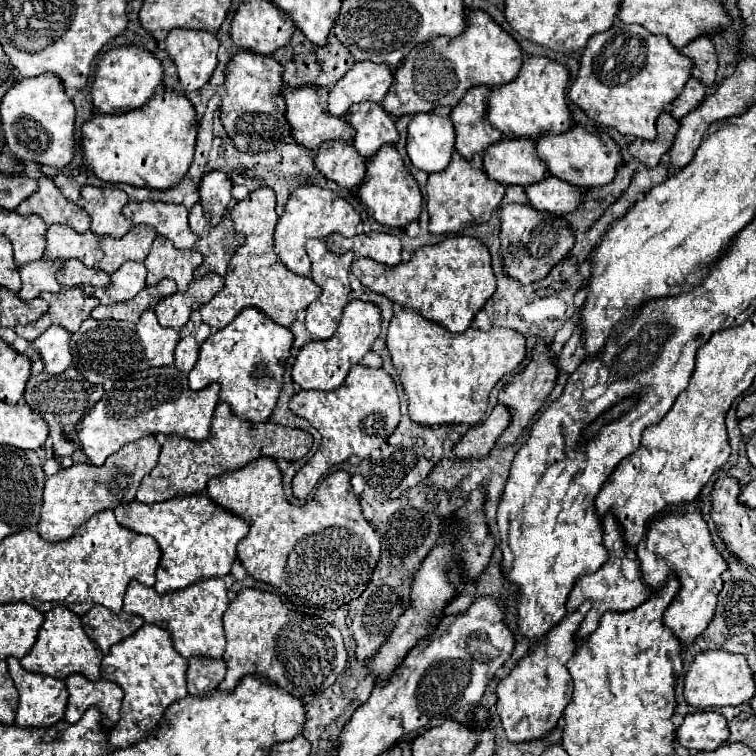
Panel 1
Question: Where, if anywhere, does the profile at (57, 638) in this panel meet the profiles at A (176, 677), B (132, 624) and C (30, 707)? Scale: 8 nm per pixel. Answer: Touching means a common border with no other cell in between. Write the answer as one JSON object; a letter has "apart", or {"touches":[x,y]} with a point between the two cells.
{"A":{"touches":[100,667]},"B":{"touches":[90,637]},"C":{"touches":[39,672]}}

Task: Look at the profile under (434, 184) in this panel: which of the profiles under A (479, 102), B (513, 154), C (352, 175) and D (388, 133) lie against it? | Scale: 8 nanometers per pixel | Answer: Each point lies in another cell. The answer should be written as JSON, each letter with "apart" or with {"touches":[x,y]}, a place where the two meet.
{"A":{"touches":[463,156]},"B":{"touches":[492,178]},"C":"apart","D":"apart"}

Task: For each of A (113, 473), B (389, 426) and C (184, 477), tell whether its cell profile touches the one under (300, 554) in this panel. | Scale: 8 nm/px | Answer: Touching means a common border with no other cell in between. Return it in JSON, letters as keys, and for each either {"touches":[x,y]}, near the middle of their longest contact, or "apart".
{"A":"apart","B":{"touches":[323,477]},"C":{"touches":[239,468]}}

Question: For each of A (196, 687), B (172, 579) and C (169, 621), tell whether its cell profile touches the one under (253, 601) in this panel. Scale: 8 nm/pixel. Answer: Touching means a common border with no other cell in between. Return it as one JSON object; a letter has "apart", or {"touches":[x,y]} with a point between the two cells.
{"A":{"touches":[225,671]},"B":"apart","C":{"touches":[223,629]}}

